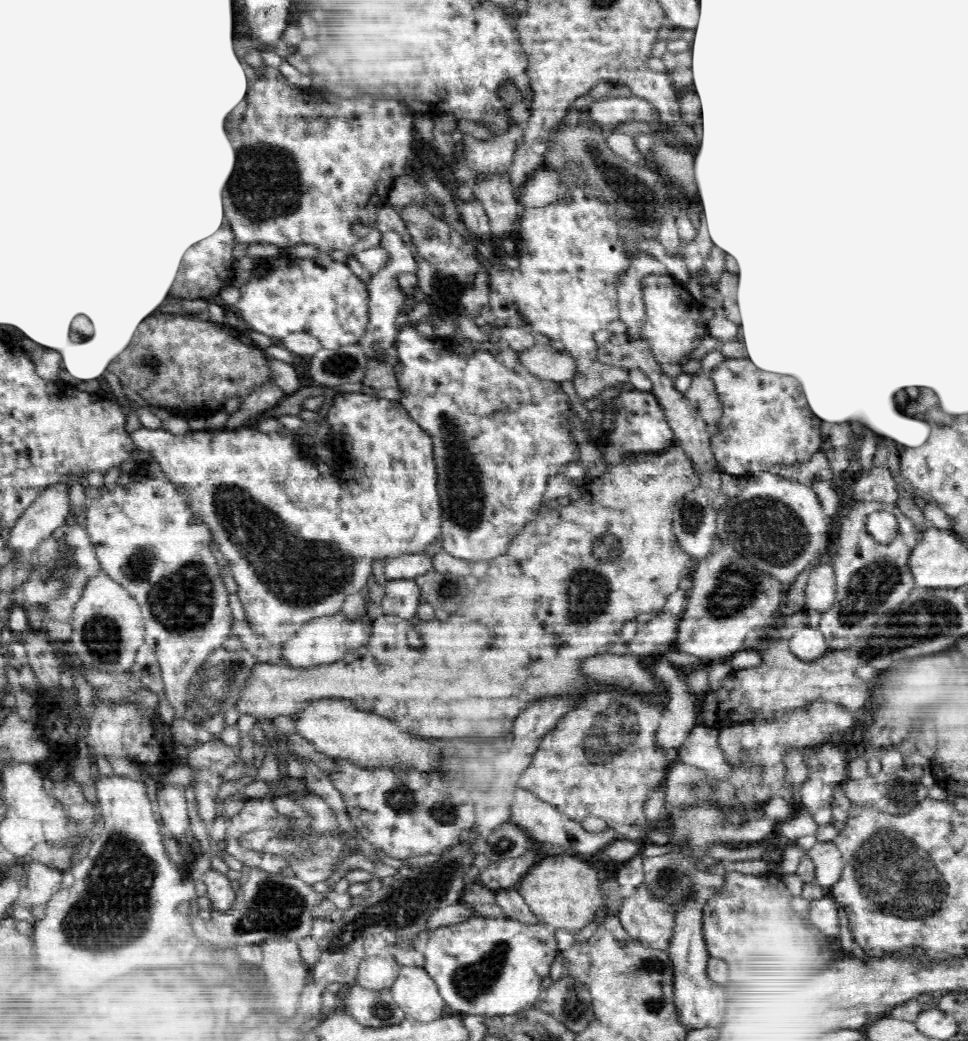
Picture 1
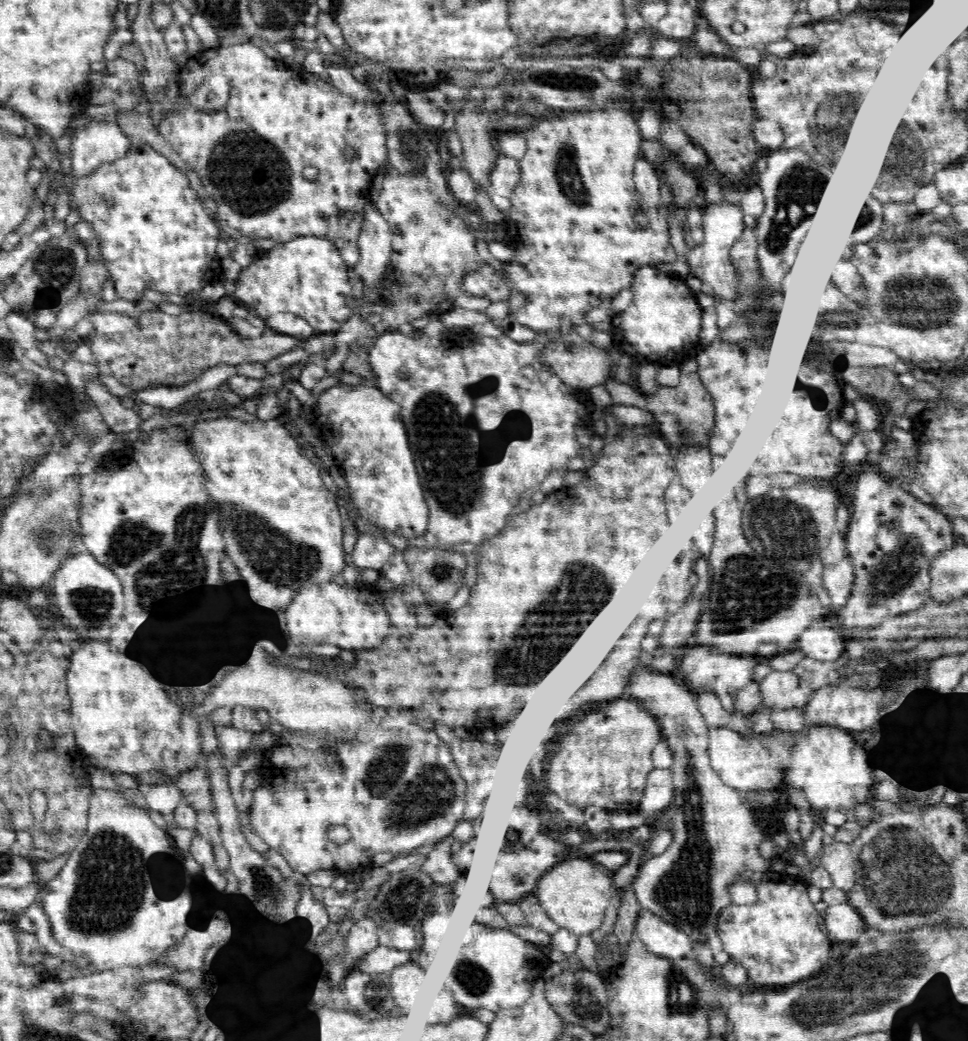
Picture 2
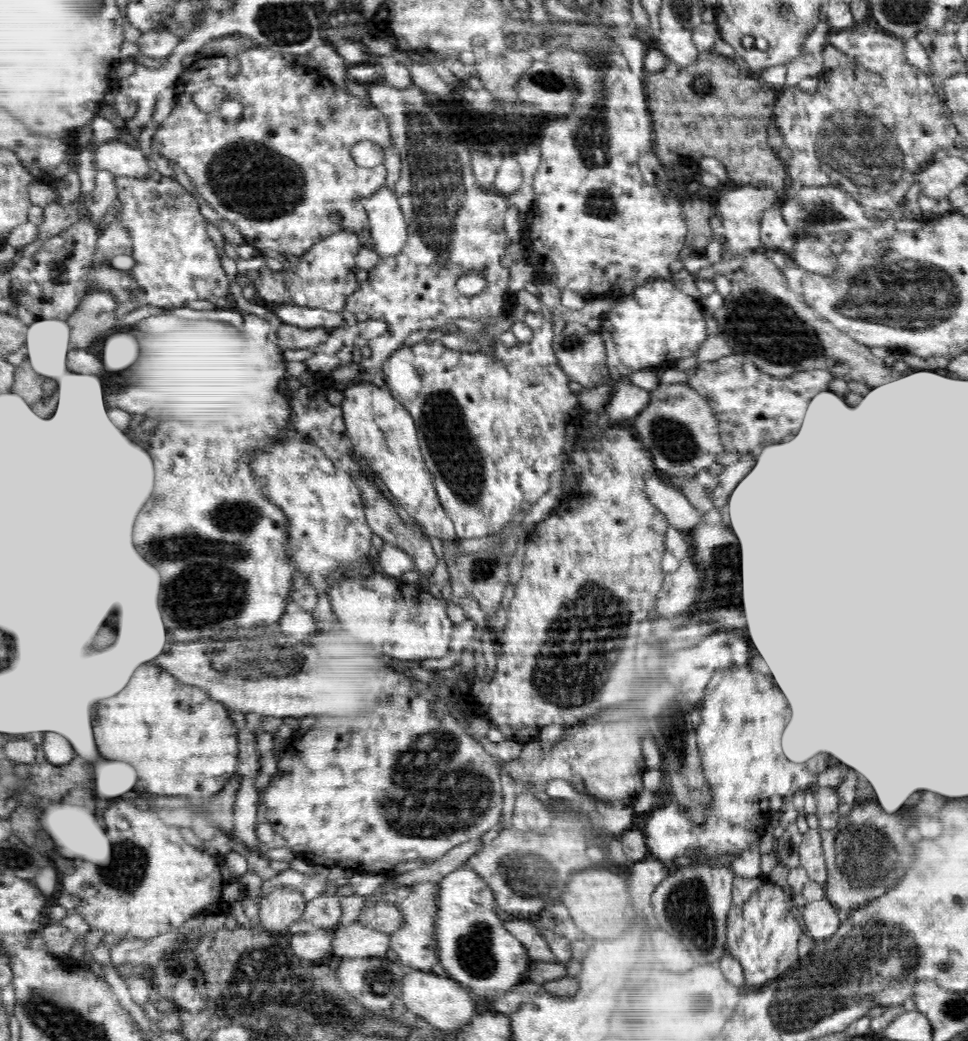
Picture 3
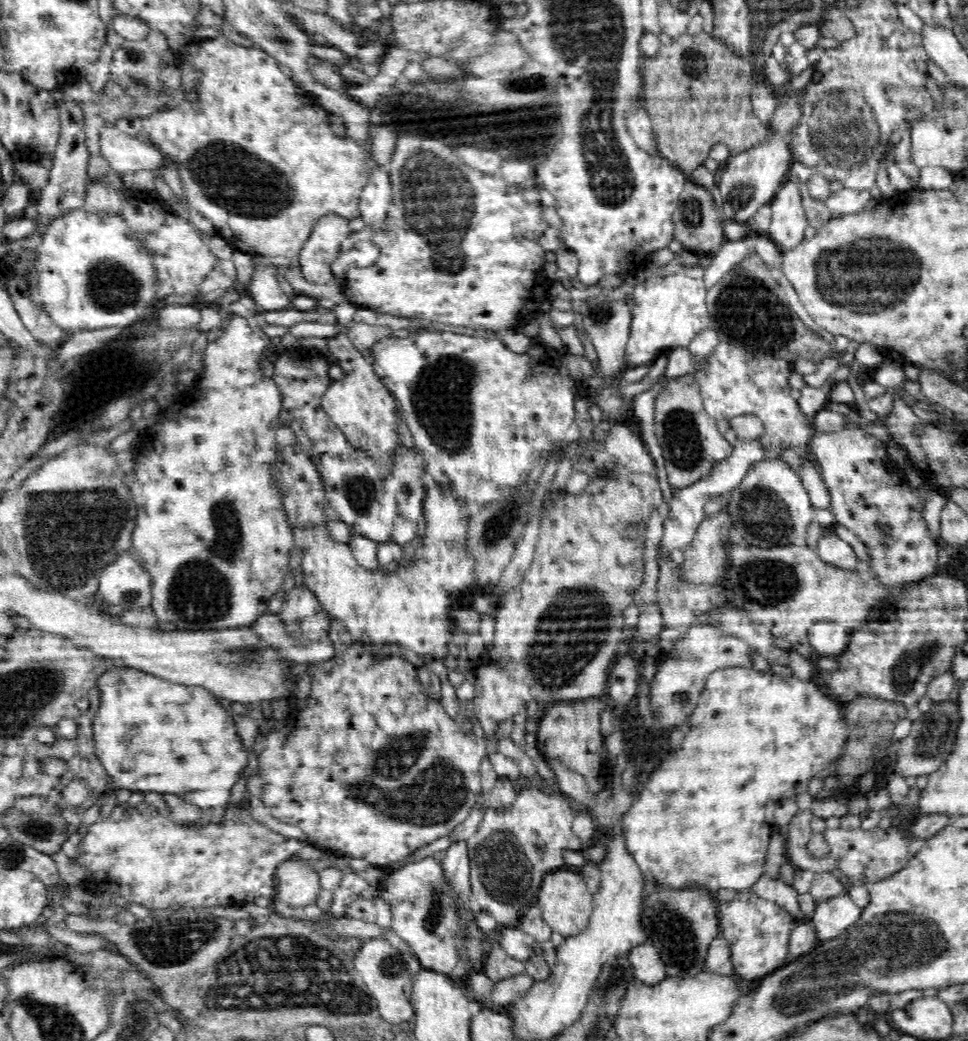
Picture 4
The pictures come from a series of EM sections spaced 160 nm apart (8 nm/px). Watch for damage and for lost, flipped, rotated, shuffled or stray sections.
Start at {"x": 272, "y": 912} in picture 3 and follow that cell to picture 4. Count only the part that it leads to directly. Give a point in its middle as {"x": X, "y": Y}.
{"x": 299, "y": 884}

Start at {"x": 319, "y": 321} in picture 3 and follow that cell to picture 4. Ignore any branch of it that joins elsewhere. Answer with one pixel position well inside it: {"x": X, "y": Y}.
{"x": 265, "y": 289}

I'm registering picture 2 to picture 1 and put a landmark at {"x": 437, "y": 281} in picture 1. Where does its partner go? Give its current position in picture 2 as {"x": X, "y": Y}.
{"x": 423, "y": 273}

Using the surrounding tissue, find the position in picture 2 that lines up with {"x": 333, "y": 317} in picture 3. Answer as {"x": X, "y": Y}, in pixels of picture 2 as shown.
{"x": 316, "y": 313}

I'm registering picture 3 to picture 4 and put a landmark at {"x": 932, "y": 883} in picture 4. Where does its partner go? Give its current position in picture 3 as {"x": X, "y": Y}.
{"x": 913, "y": 887}

